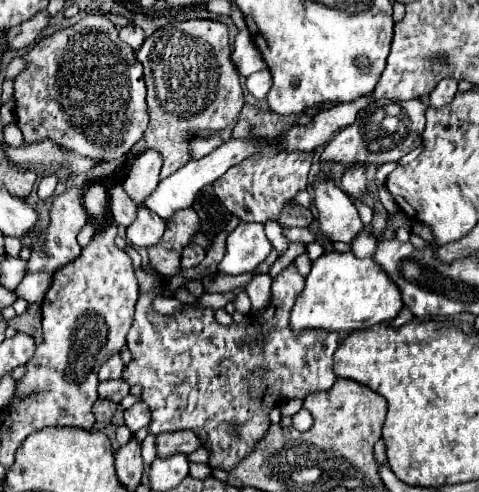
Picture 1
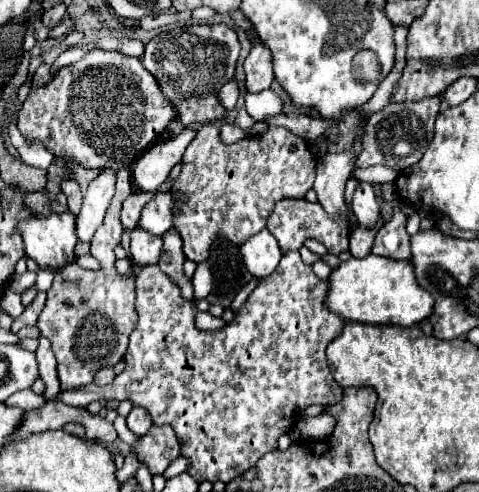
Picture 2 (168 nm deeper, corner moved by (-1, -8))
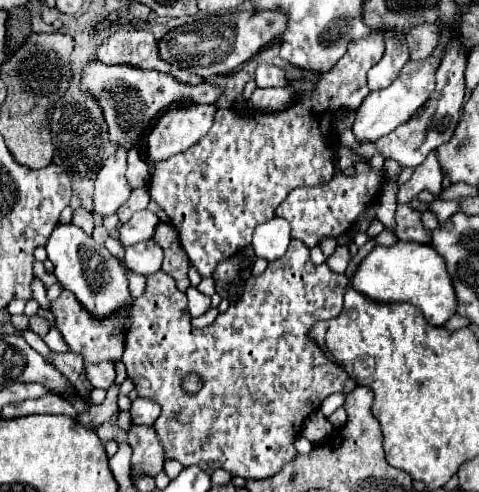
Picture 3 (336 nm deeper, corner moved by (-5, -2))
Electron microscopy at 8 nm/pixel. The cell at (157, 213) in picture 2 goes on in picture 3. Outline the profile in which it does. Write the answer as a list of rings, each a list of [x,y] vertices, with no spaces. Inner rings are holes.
[[[141,210],[137,214],[133,214],[133,218],[125,224],[121,224],[119,228],[119,242],[127,248],[131,244],[137,244],[141,240],[149,240],[153,238],[153,230],[159,224],[159,216],[151,210]]]

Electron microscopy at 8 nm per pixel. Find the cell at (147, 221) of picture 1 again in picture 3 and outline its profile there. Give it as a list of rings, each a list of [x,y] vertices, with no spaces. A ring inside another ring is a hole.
[[[151,238],[145,242],[137,242],[137,246],[125,248],[125,264],[137,274],[149,276],[161,268],[163,250]]]

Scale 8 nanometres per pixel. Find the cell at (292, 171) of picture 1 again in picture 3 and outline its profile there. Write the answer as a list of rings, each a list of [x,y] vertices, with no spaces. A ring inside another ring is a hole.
[[[371,36],[365,40],[351,42],[345,56],[337,66],[321,76],[315,90],[309,96],[299,96],[297,102],[281,112],[261,114],[257,110],[245,110],[239,116],[237,112],[217,110],[211,130],[193,144],[189,150],[157,164],[151,174],[149,194],[171,218],[171,224],[179,230],[181,246],[187,252],[191,264],[199,270],[201,276],[211,276],[215,266],[235,254],[239,248],[251,244],[253,230],[275,216],[275,208],[285,200],[289,190],[299,186],[321,186],[333,178],[333,150],[335,136],[331,130],[331,116],[335,110],[357,110],[365,96],[367,88],[367,70],[379,62],[383,56],[381,36]]]

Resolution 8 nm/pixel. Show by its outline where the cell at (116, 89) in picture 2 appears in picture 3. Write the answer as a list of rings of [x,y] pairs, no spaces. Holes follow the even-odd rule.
[[[99,60],[85,64],[81,72],[81,92],[93,94],[97,98],[97,104],[101,106],[109,140],[117,146],[125,146],[125,150],[131,150],[139,138],[145,134],[145,130],[153,124],[157,114],[163,110],[177,106],[177,104],[211,104],[219,98],[221,88],[215,84],[199,84],[191,86],[185,82],[179,82],[171,74],[157,72],[157,70],[137,70],[137,66],[109,66]]]

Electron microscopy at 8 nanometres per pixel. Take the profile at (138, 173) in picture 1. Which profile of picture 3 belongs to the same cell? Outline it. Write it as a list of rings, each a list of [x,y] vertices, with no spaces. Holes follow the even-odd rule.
[[[189,104],[167,110],[147,138],[147,162],[157,164],[199,142],[213,124],[213,104]]]

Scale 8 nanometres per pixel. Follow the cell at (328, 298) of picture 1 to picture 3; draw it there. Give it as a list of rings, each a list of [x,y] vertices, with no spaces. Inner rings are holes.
[[[397,242],[393,246],[375,246],[359,264],[359,268],[355,270],[353,278],[351,278],[351,286],[353,290],[357,290],[359,294],[363,294],[365,298],[379,302],[379,304],[411,304],[415,308],[419,308],[425,316],[425,320],[431,326],[443,326],[447,322],[449,316],[455,314],[455,292],[453,292],[453,284],[449,274],[445,272],[445,262],[441,260],[441,256],[429,246],[429,244],[421,244],[421,242]]]

